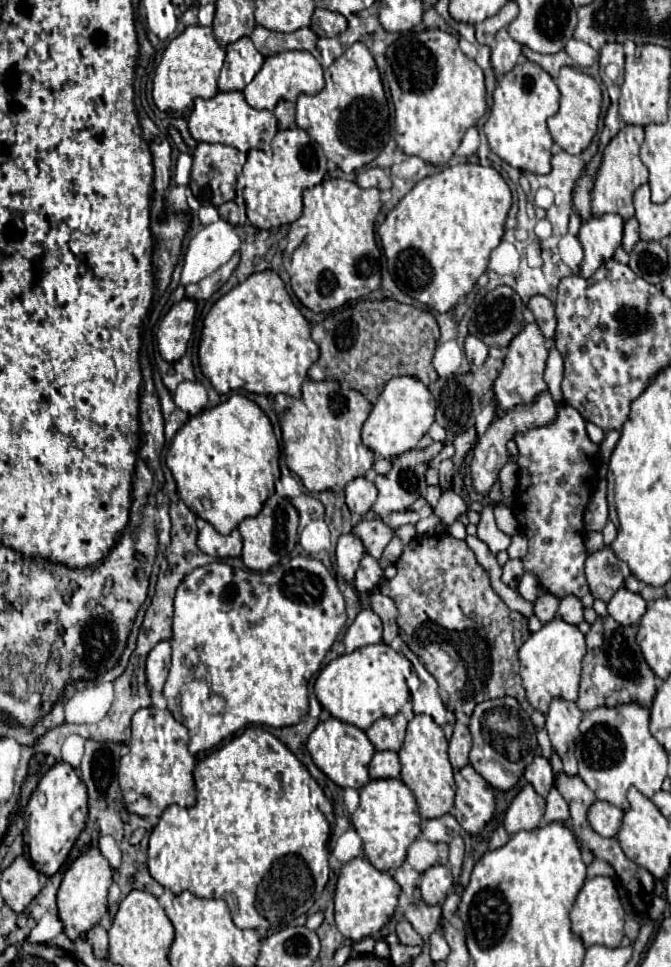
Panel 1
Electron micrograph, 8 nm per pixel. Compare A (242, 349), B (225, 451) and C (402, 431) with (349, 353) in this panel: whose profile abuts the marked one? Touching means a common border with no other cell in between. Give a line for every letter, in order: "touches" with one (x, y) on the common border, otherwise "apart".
A: touches (318, 350)
B: apart
C: touches (397, 376)

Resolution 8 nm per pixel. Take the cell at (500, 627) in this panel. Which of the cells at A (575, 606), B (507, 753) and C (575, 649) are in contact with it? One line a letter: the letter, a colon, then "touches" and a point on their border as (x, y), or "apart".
A: apart
B: touches (496, 698)
C: touches (519, 666)

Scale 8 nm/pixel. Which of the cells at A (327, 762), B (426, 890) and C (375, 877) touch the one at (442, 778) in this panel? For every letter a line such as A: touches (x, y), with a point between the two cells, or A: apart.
A: apart
B: apart
C: apart

